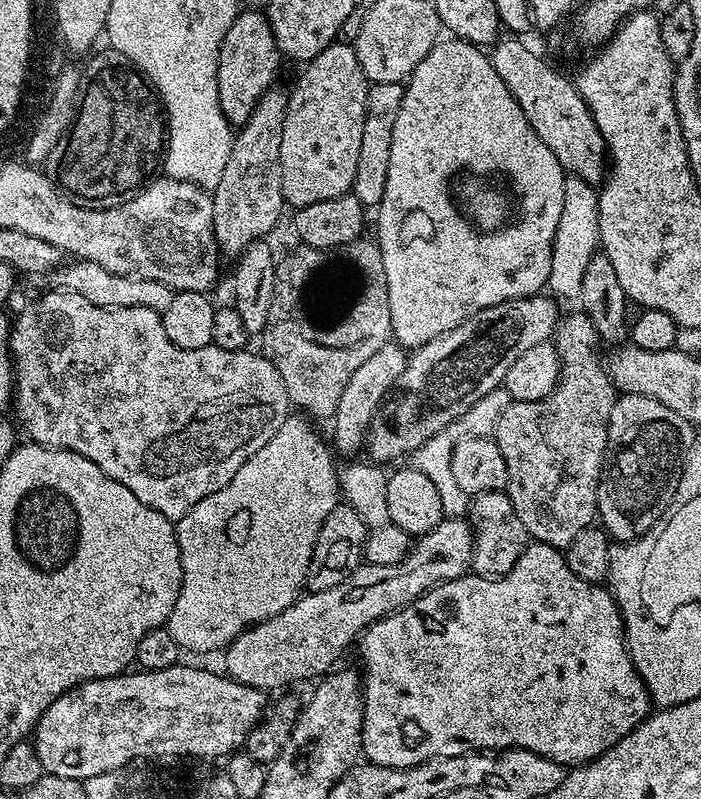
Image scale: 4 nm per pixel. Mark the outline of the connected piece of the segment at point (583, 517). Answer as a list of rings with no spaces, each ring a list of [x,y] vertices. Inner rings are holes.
[[[575,310],[561,315],[554,333],[556,353],[560,359],[560,377],[546,398],[526,402],[512,400],[502,418],[498,418],[494,439],[502,458],[506,458],[508,471],[508,496],[514,506],[514,514],[522,518],[529,537],[537,544],[549,544],[558,549],[566,549],[582,530],[593,527],[597,519],[596,495],[600,478],[604,474],[604,455],[608,449],[608,423],[610,410],[614,410],[617,390],[608,376],[605,361],[600,360],[596,349],[598,337],[596,327],[583,310]]]

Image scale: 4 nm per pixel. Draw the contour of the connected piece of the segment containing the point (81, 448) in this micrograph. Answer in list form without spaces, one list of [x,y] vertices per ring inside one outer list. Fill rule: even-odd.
[[[51,290],[45,296],[37,298],[33,304],[28,304],[20,312],[20,317],[14,320],[10,328],[10,351],[12,354],[12,371],[14,373],[14,408],[28,431],[27,439],[34,444],[47,444],[50,448],[65,448],[71,452],[82,454],[90,458],[110,478],[122,482],[138,498],[138,502],[146,502],[158,514],[162,514],[170,521],[178,521],[185,516],[192,504],[197,504],[202,498],[214,494],[214,490],[222,490],[234,474],[274,434],[278,434],[278,426],[288,419],[290,405],[286,386],[282,382],[282,374],[271,364],[267,356],[259,351],[222,350],[210,343],[198,350],[182,350],[182,346],[174,346],[166,338],[166,330],[162,326],[161,313],[150,310],[146,306],[126,306],[125,308],[103,308],[94,306],[82,294],[74,294],[67,290]]]

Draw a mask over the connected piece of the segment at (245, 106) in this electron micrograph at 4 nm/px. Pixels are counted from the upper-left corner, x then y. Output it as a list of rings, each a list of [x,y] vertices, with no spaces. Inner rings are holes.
[[[242,10],[230,22],[230,30],[226,30],[226,38],[222,38],[222,46],[218,50],[218,102],[222,106],[222,114],[226,114],[229,124],[239,126],[250,118],[254,106],[262,98],[266,89],[277,83],[276,75],[280,72],[282,53],[276,44],[274,30],[270,30],[270,22],[263,14],[255,10]]]

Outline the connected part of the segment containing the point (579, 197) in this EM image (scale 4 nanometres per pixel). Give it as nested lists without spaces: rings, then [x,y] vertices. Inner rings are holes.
[[[565,175],[564,177],[564,193],[562,194],[562,215],[558,218],[558,230],[554,234],[554,246],[552,247],[552,257],[550,258],[550,278],[548,279],[546,288],[553,297],[561,298],[565,296],[566,299],[575,301],[580,295],[582,290],[582,274],[586,274],[586,266],[590,266],[590,258],[594,258],[598,255],[598,249],[600,248],[600,227],[598,226],[598,202],[600,197],[597,189],[593,185],[582,182],[582,178],[577,176]]]

